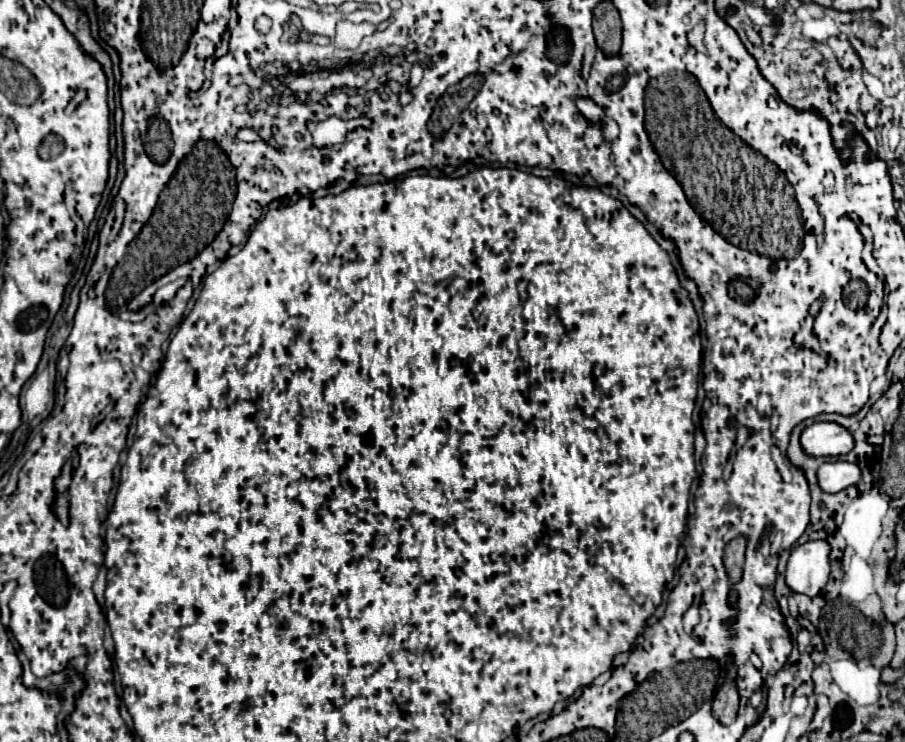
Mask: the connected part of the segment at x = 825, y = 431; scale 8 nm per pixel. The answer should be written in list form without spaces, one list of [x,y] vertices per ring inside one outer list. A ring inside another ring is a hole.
[[[817,421],[811,427],[807,427],[801,435],[801,445],[805,453],[813,457],[827,457],[827,455],[845,455],[855,447],[853,435],[837,425],[837,423],[825,423]]]

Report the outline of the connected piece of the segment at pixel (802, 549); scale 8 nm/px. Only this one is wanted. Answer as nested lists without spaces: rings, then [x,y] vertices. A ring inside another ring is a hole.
[[[823,539],[797,545],[789,557],[785,571],[789,589],[809,597],[819,595],[819,591],[827,585],[831,573],[829,553],[831,545]]]

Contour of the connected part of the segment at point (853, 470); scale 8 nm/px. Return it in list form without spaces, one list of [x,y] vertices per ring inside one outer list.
[[[849,461],[823,463],[817,471],[817,479],[825,493],[837,493],[837,491],[847,489],[849,485],[859,483],[861,469],[859,469],[859,465],[849,463]]]

